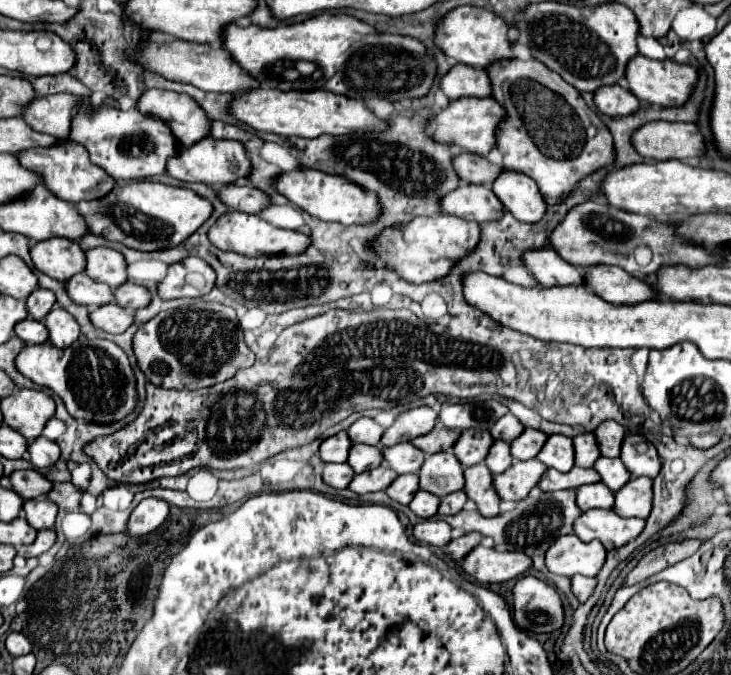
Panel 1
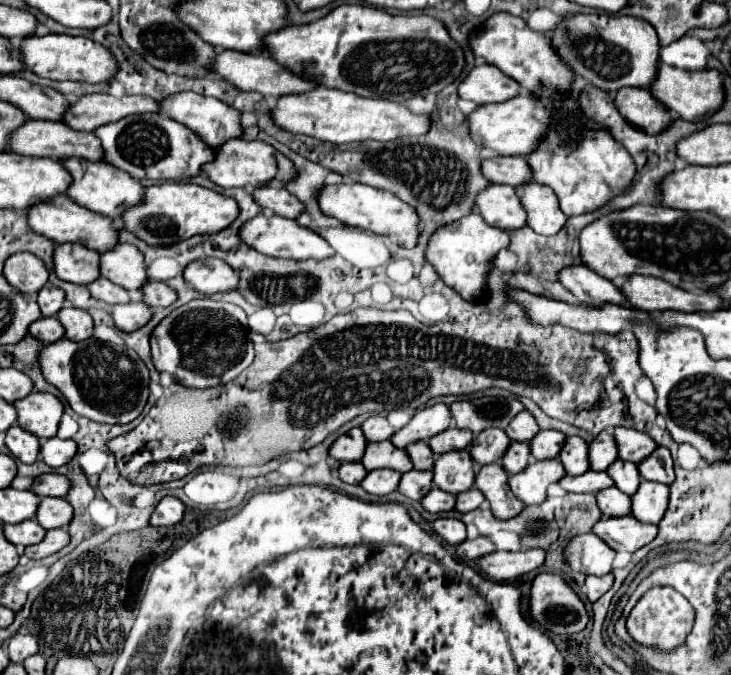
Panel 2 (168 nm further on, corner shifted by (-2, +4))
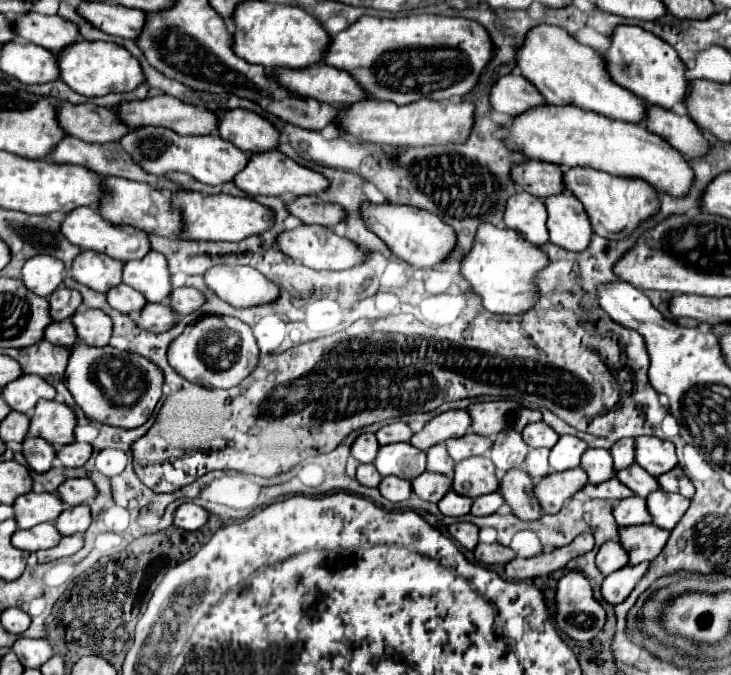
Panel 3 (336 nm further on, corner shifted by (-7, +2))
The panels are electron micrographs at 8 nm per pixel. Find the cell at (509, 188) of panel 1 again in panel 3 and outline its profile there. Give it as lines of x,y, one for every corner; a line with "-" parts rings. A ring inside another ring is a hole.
558,193
546,197
544,205
548,209
548,233
550,241
568,251
586,249
590,243
592,227
586,217
582,203
572,193

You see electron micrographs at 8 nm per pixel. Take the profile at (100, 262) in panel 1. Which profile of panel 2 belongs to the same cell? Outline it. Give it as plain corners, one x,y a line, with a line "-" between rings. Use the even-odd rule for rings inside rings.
121,243
117,251
101,255
101,275
125,289
141,289
147,283
145,257
135,245

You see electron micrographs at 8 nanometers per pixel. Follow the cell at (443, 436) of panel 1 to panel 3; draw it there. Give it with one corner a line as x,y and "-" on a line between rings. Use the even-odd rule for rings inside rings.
466,433
464,437
446,441
446,449
456,463
472,455
484,455
490,447
492,447
492,437
478,437
474,433

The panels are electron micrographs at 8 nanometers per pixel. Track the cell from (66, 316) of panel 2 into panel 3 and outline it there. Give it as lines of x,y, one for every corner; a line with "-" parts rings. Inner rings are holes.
80,307
74,317
72,323
76,327
78,337
92,347
104,347
108,345
110,337
112,337
112,319
100,311
100,309
88,309
88,307

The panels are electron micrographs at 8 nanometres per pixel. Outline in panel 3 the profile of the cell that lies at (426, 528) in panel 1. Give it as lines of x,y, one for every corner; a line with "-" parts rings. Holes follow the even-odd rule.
454,523
448,527
448,531
468,551
472,551
478,543
478,527
474,523

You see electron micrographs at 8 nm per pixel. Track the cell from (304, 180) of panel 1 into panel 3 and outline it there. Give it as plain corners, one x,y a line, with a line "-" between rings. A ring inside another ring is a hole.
364,201
360,207
360,217
364,225
376,233
390,251
404,259
406,263
414,267
432,267
434,263
442,261
456,245
456,235
450,225
446,225
442,219
438,219
434,213
410,207
410,205
398,205
398,203
372,203

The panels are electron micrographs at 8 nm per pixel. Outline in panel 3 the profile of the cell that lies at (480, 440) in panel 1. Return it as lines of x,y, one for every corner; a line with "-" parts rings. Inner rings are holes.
510,429
494,437
490,459
498,469
508,471
512,467
520,467
526,459
526,453
528,453
528,445
522,441
522,435

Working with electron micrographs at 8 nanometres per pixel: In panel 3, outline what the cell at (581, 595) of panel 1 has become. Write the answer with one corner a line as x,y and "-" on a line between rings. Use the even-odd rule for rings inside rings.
648,561
638,563
638,565
626,565
614,573
610,573
604,581
602,581
602,597
610,603
610,605
618,605
620,601
624,601
630,591
636,587
638,579
646,573
648,569

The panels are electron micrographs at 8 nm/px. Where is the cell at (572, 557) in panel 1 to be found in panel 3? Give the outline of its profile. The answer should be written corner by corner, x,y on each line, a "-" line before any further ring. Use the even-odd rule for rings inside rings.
616,539
606,541
598,553
596,553
596,567
600,569
602,575
610,575
618,569
622,569
624,565
628,565
628,555
622,549
622,545

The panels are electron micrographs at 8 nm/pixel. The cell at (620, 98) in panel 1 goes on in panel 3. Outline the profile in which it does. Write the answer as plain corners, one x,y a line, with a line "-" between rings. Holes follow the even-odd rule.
650,105
650,117
646,117
644,125
652,133
658,133
674,149
682,151
686,159
698,159
710,147
698,125
688,115
678,115
674,111
660,109
658,105

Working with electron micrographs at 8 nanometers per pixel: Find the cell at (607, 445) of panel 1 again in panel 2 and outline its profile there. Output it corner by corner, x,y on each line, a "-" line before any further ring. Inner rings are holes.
625,427
615,429
615,439
619,447
619,457
623,461
631,461
637,465
659,447
647,433
639,433
635,429
625,429

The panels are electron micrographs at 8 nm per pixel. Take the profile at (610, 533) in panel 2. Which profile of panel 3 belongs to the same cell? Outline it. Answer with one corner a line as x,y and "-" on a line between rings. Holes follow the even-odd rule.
632,525
620,527
618,541
628,551
630,565
638,565
642,561
652,561
668,541
670,531
658,529
656,525

